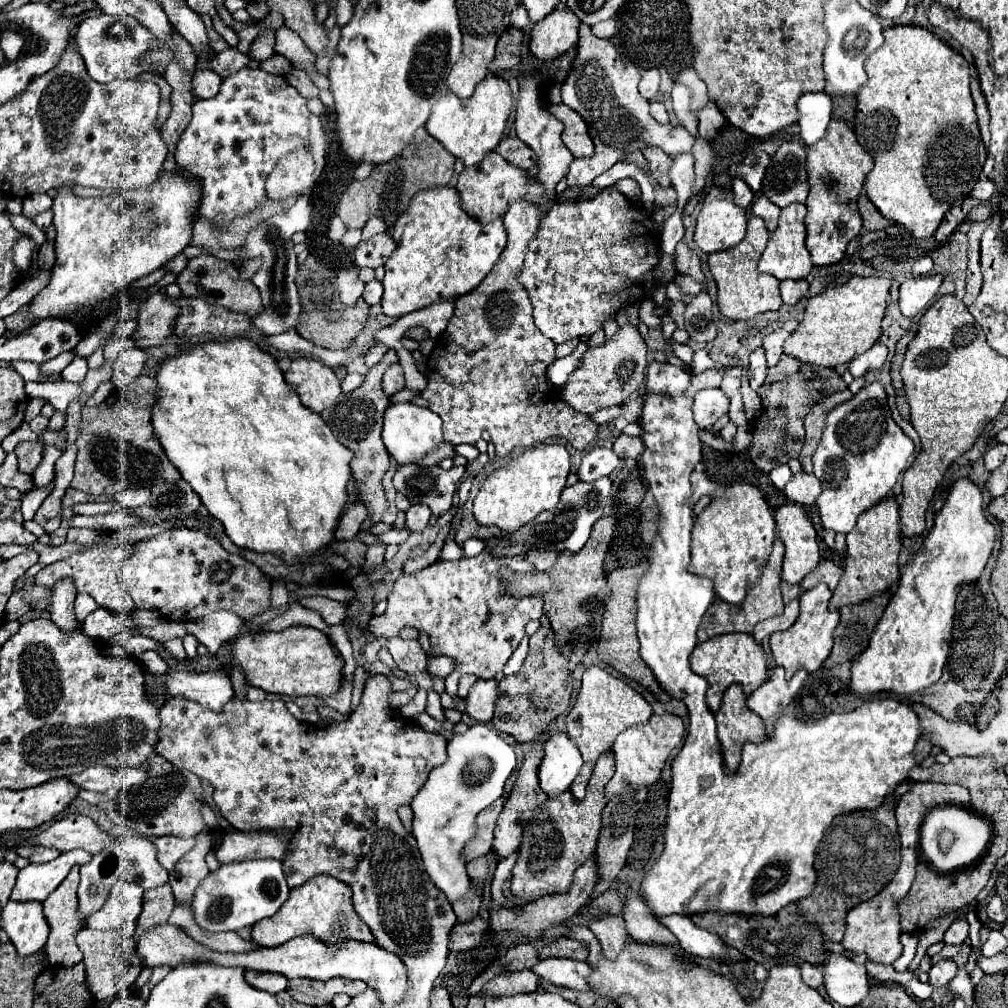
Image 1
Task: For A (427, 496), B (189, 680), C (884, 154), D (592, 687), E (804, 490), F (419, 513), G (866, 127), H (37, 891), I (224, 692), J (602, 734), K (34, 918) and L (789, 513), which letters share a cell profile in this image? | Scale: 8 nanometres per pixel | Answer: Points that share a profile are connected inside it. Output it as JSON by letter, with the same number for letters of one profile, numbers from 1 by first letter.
{"A":1,"B":2,"C":3,"D":4,"E":5,"F":6,"G":3,"H":7,"I":2,"J":4,"K":8,"L":9}

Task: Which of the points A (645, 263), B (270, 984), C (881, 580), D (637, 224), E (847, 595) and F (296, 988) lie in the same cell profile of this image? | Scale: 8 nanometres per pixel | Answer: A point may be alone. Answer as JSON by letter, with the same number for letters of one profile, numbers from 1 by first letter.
{"A":1,"B":2,"C":3,"D":1,"E":3,"F":4}

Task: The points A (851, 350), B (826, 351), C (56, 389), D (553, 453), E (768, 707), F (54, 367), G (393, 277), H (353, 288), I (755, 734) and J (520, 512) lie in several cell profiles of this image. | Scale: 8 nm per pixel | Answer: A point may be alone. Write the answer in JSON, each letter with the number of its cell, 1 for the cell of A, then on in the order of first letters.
{"A":1,"B":1,"C":2,"D":3,"E":4,"F":5,"G":6,"H":7,"I":8,"J":3}

